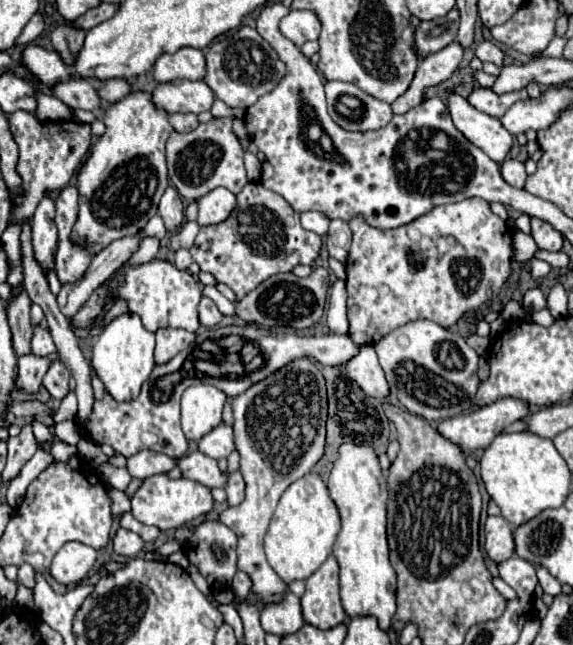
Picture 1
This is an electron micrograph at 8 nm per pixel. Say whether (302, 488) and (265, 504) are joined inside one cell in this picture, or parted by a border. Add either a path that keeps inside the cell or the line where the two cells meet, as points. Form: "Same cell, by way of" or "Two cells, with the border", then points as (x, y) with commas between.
Two cells, with the border (267, 559), (264, 552), (264, 538), (281, 495), (283, 495), (285, 489), (293, 481), (297, 481), (297, 479), (300, 479), (312, 470)

